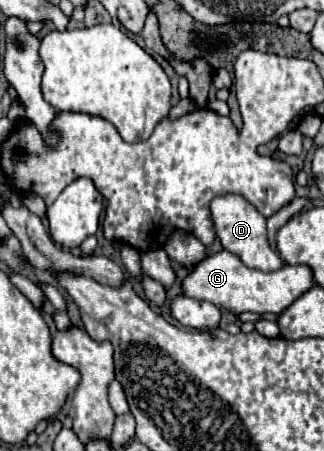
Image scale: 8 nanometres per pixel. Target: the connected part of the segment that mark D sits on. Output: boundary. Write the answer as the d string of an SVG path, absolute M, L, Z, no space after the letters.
M240 195L216 197L216 199L212 199L210 209L212 209L212 219L214 219L216 233L218 233L222 247L226 251L238 255L246 267L260 269L260 271L278 271L284 265L284 261L278 257L278 253L274 249L270 249L270 243L266 237L266 217L260 215L244 197L240 197Z

